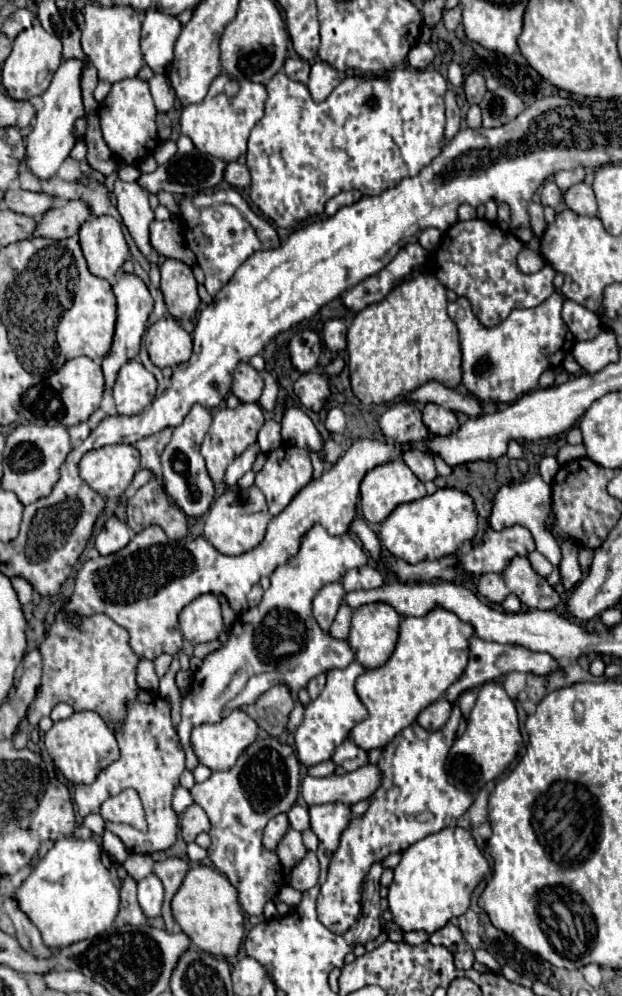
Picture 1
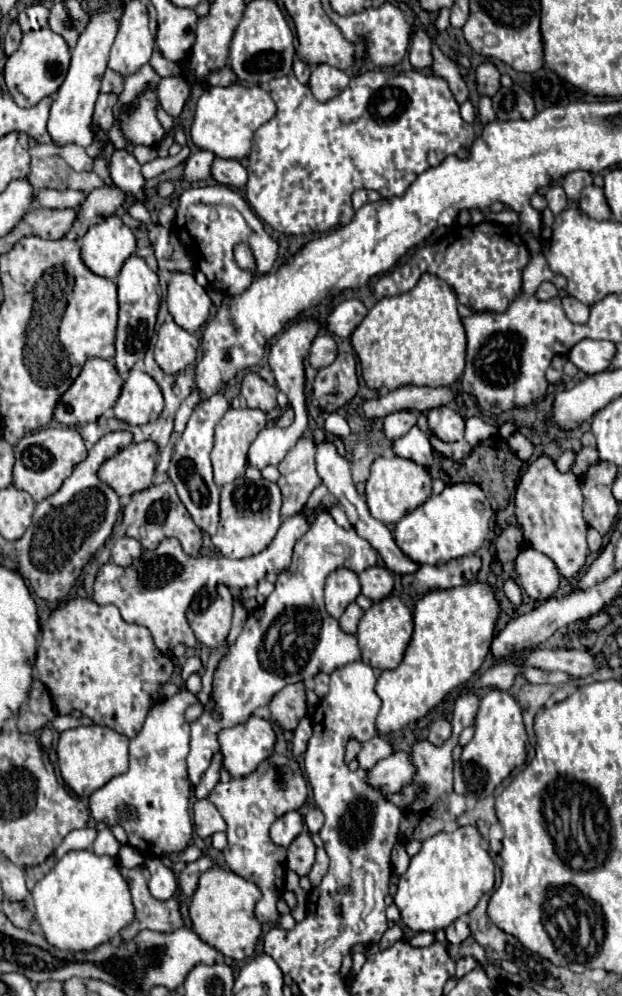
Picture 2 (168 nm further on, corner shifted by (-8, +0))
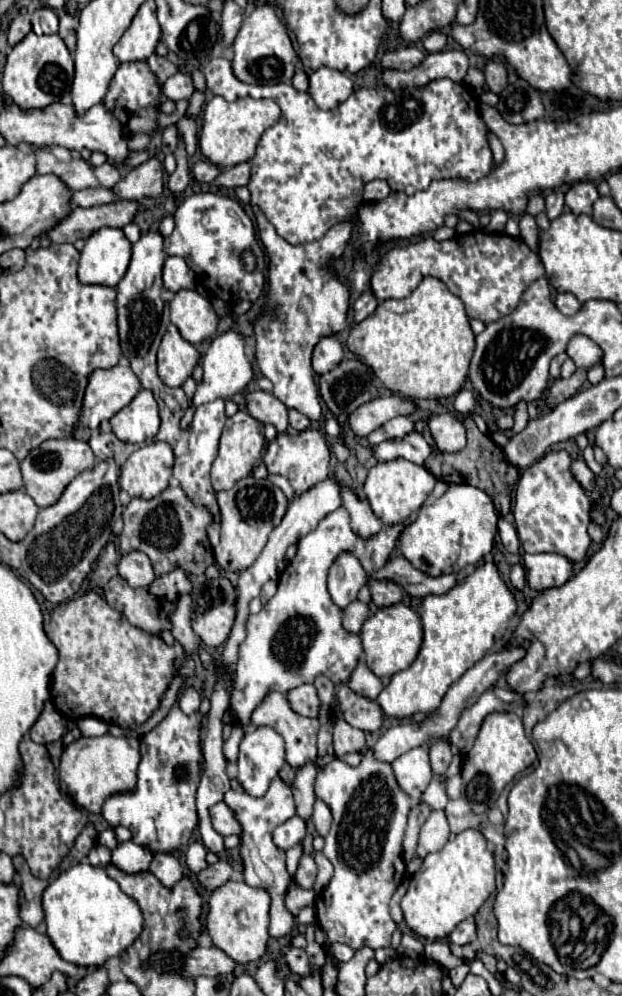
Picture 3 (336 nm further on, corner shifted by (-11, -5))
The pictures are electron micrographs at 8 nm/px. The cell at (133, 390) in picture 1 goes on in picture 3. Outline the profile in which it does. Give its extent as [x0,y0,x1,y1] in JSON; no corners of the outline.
[109,390,159,444]

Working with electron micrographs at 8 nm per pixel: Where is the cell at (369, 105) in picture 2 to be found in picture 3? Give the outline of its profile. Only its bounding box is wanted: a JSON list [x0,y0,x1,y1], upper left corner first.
[247,78,493,246]

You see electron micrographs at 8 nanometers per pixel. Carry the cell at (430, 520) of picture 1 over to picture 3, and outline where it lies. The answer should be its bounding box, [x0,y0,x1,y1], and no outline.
[399,484,497,576]

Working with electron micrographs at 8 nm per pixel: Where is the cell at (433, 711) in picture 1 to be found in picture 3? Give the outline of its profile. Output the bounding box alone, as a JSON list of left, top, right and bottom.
[429,740,451,774]

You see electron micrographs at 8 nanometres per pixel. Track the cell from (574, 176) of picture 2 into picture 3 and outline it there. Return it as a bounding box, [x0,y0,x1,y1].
[565,182,599,214]

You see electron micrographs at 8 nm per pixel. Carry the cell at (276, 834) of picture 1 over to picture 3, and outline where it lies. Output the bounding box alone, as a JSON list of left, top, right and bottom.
[273,816,307,850]

